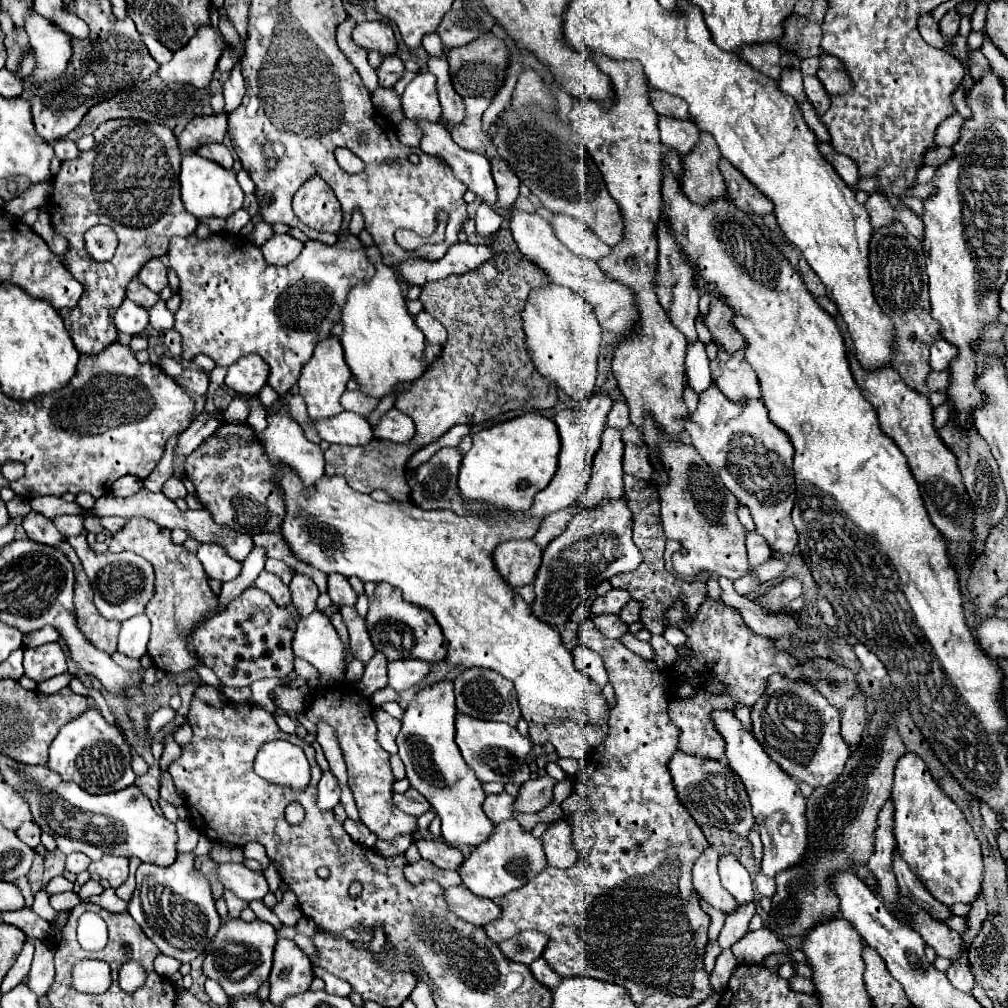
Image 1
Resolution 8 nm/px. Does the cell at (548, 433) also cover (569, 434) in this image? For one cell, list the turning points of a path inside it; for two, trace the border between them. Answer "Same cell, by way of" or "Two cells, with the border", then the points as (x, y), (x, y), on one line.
Two cells, with the border (544, 488), (548, 486), (554, 474), (556, 474), (556, 470), (558, 470), (558, 454), (561, 448), (558, 427), (553, 420)

